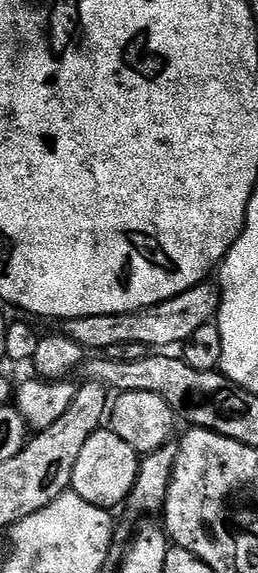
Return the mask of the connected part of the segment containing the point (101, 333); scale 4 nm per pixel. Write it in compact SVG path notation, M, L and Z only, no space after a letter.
M206 281L159 305L151 305L131 313L66 319L63 323L63 331L80 347L93 353L103 353L111 345L127 345L128 343L138 343L146 349L173 349L176 343L177 346L184 345L191 337L191 333L195 333L195 329L216 320L217 306L221 303L221 297L218 288L214 284L212 287L211 284L212 282Z

